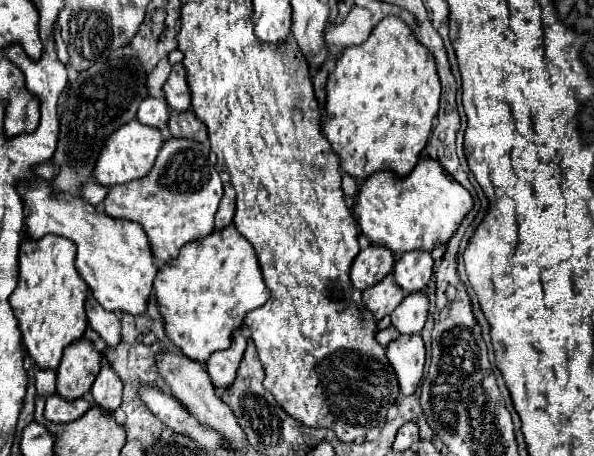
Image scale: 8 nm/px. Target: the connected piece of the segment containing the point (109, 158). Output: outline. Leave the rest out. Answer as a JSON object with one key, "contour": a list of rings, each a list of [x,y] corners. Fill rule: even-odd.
{"contour":[[[136,119],[126,123],[124,127],[114,131],[114,135],[110,135],[110,139],[106,139],[106,143],[102,145],[102,151],[98,155],[98,163],[94,165],[96,183],[100,183],[104,187],[112,187],[112,185],[128,183],[128,181],[148,175],[148,171],[154,165],[156,155],[162,147],[162,141],[164,141],[162,133],[156,131],[154,127],[146,127],[146,125],[138,123]]]}

